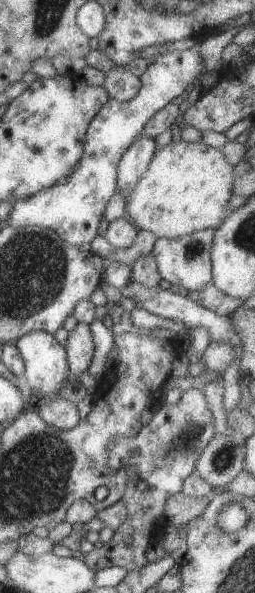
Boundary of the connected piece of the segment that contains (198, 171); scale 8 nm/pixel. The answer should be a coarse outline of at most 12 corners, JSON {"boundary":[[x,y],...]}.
{"boundary":[[204,140],[154,154],[125,203],[138,229],[215,230],[233,165]]}

